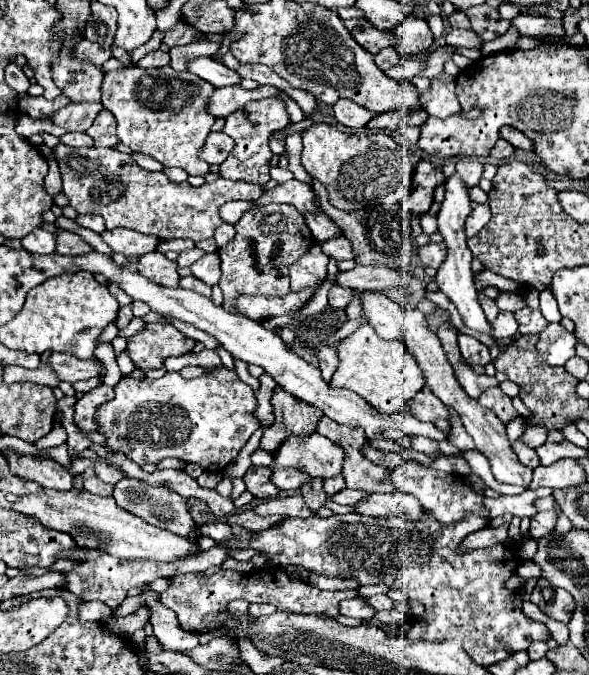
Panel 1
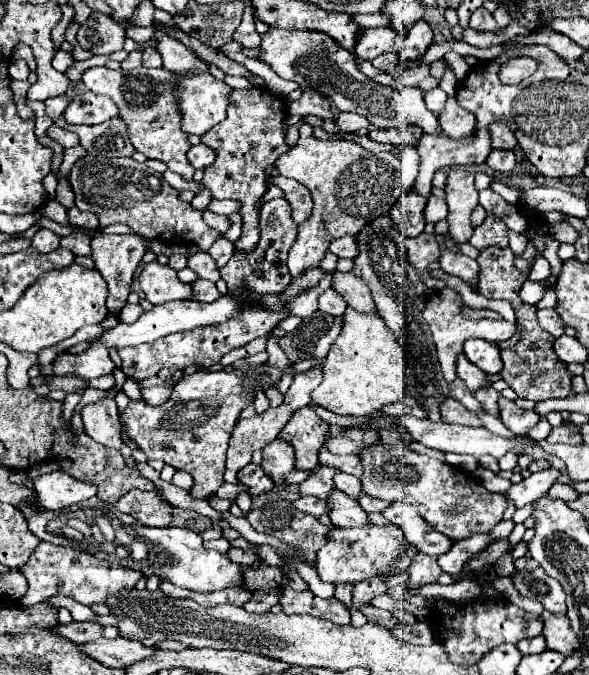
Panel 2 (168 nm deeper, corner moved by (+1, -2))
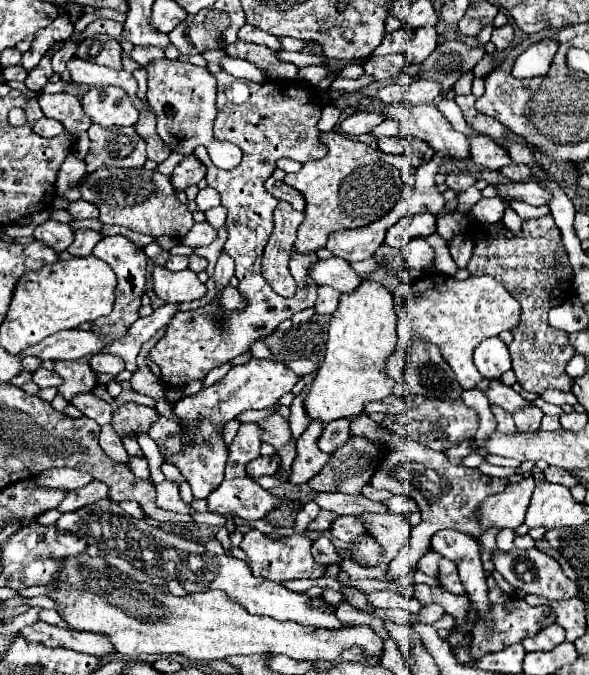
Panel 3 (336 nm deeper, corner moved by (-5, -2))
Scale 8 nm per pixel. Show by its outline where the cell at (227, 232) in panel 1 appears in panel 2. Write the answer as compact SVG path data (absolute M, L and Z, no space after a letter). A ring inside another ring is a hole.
M220 237L220 239L214 241L214 245L208 249L208 253L212 255L212 259L216 261L216 265L220 269L220 267L224 267L230 261L230 257L234 253L234 245L232 245L232 241Z

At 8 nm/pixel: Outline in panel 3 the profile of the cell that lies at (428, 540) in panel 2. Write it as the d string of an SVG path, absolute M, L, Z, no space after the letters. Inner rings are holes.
M438 531L431 540L431 547L442 557L452 559L458 565L460 579L466 587L470 601L476 605L480 615L486 619L488 609L488 587L486 587L486 571L482 569L478 541L458 533L458 531Z

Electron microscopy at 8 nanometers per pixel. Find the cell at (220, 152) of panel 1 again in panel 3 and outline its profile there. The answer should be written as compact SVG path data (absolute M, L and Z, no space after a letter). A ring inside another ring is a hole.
M192 153L190 157L186 157L172 173L172 185L174 189L186 189L188 185L198 183L200 179L204 179L206 175L206 167L204 163Z

